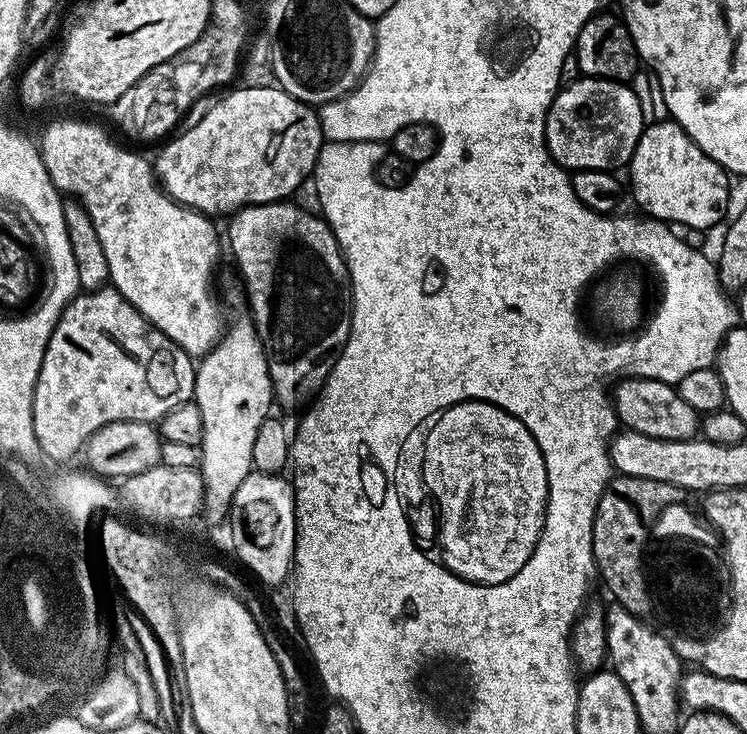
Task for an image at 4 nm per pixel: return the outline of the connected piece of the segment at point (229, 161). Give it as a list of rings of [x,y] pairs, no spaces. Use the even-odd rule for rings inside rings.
[[[236,86],[228,91],[223,93],[225,96],[221,100],[214,101],[201,114],[197,124],[190,125],[181,136],[173,135],[167,141],[169,144],[157,154],[156,160],[154,156],[156,179],[165,194],[184,207],[193,208],[209,218],[227,217],[252,204],[287,201],[291,197],[288,195],[303,180],[307,181],[311,177],[320,148],[326,142],[320,129],[319,115],[309,105],[295,100],[283,88]]]

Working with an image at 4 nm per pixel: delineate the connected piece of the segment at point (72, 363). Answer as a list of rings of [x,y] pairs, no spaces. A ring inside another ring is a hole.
[[[105,286],[93,292],[81,291],[60,315],[54,334],[42,358],[42,370],[34,386],[32,421],[38,446],[52,460],[72,460],[81,455],[88,440],[108,423],[138,422],[155,425],[174,406],[196,395],[196,364],[162,330],[158,330],[117,288]]]

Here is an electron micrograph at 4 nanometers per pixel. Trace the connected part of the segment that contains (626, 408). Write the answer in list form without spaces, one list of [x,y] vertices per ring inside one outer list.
[[[629,376],[619,381],[615,388],[611,397],[616,405],[616,418],[627,431],[650,434],[650,438],[663,440],[691,440],[697,435],[701,413],[692,409],[673,385]]]

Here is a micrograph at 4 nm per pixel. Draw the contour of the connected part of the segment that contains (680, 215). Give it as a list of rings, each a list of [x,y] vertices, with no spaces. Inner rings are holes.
[[[661,119],[659,124],[650,124],[645,127],[643,134],[638,138],[638,146],[634,150],[632,159],[626,165],[626,172],[632,175],[632,184],[630,180],[630,196],[636,199],[636,204],[641,213],[647,214],[653,220],[662,220],[672,226],[684,228],[712,228],[724,216],[724,211],[728,208],[728,180],[730,181],[729,173],[718,166],[718,162],[714,162],[714,158],[707,156],[692,139],[690,139],[684,131],[679,128],[671,119]]]

